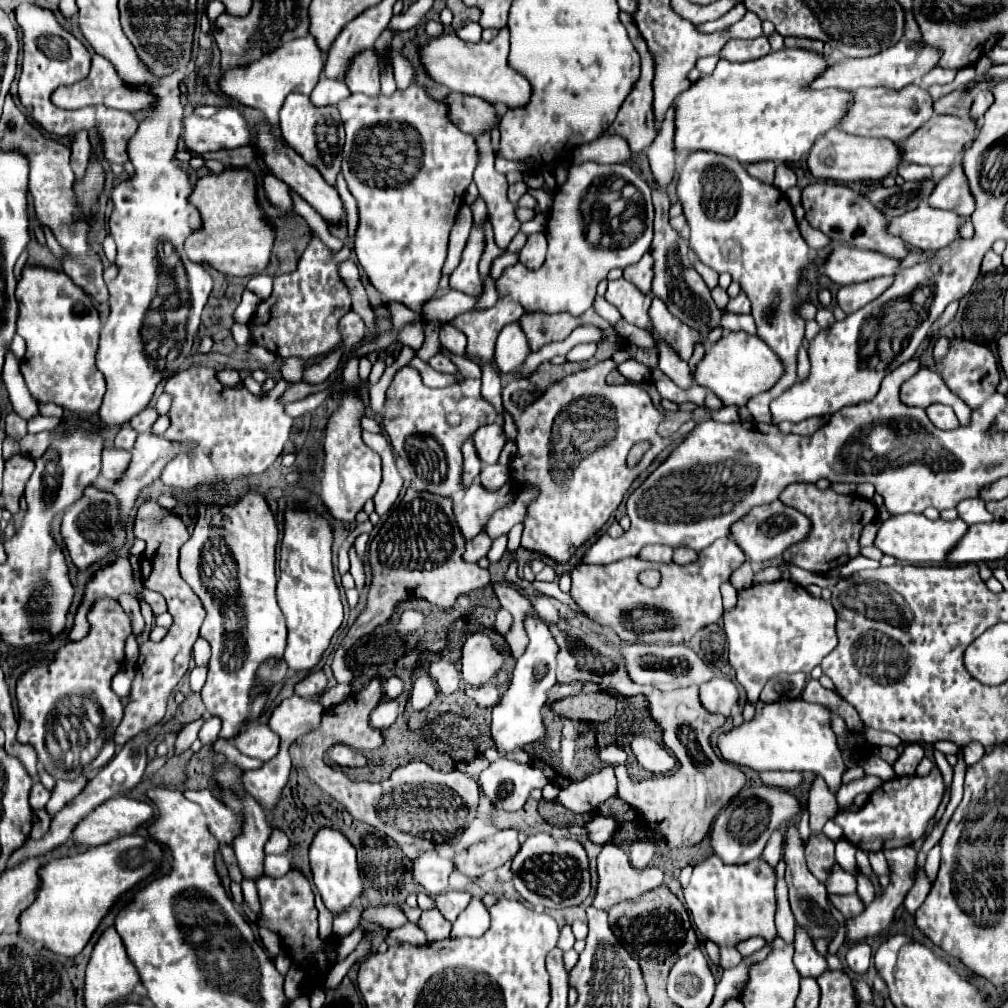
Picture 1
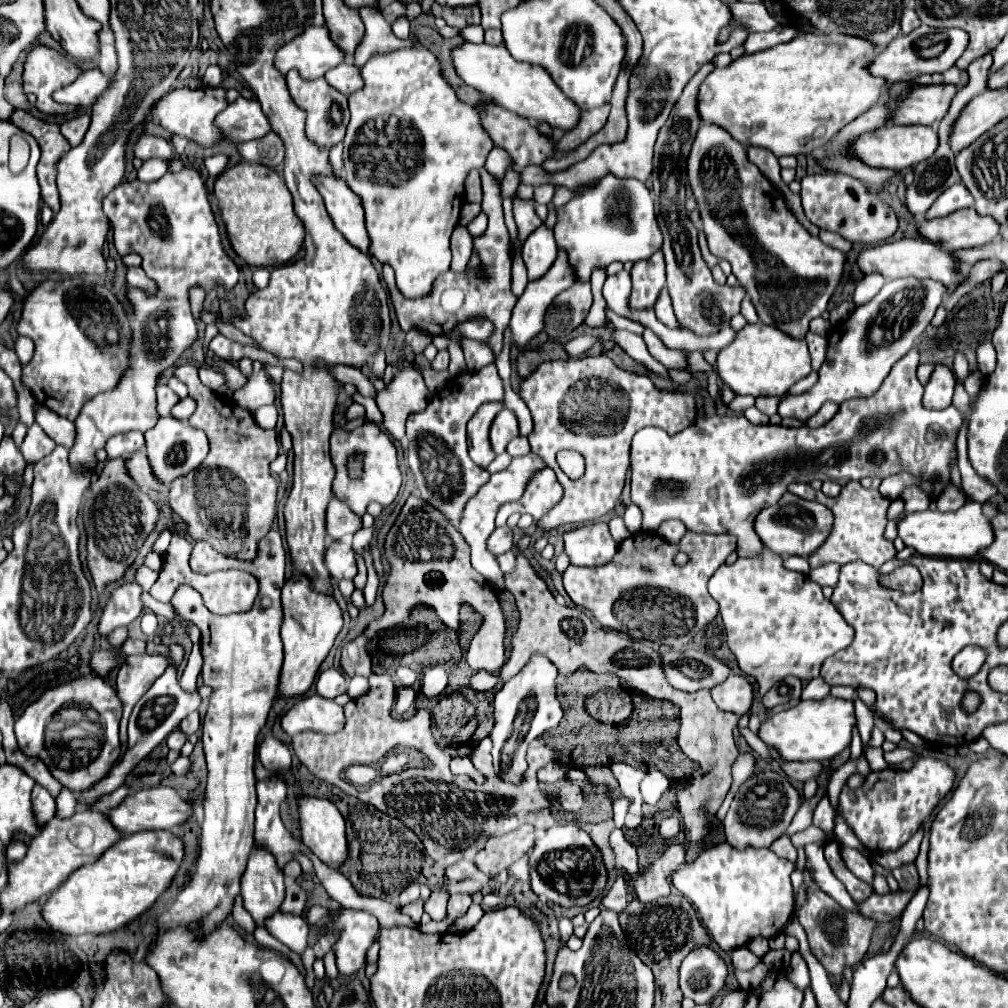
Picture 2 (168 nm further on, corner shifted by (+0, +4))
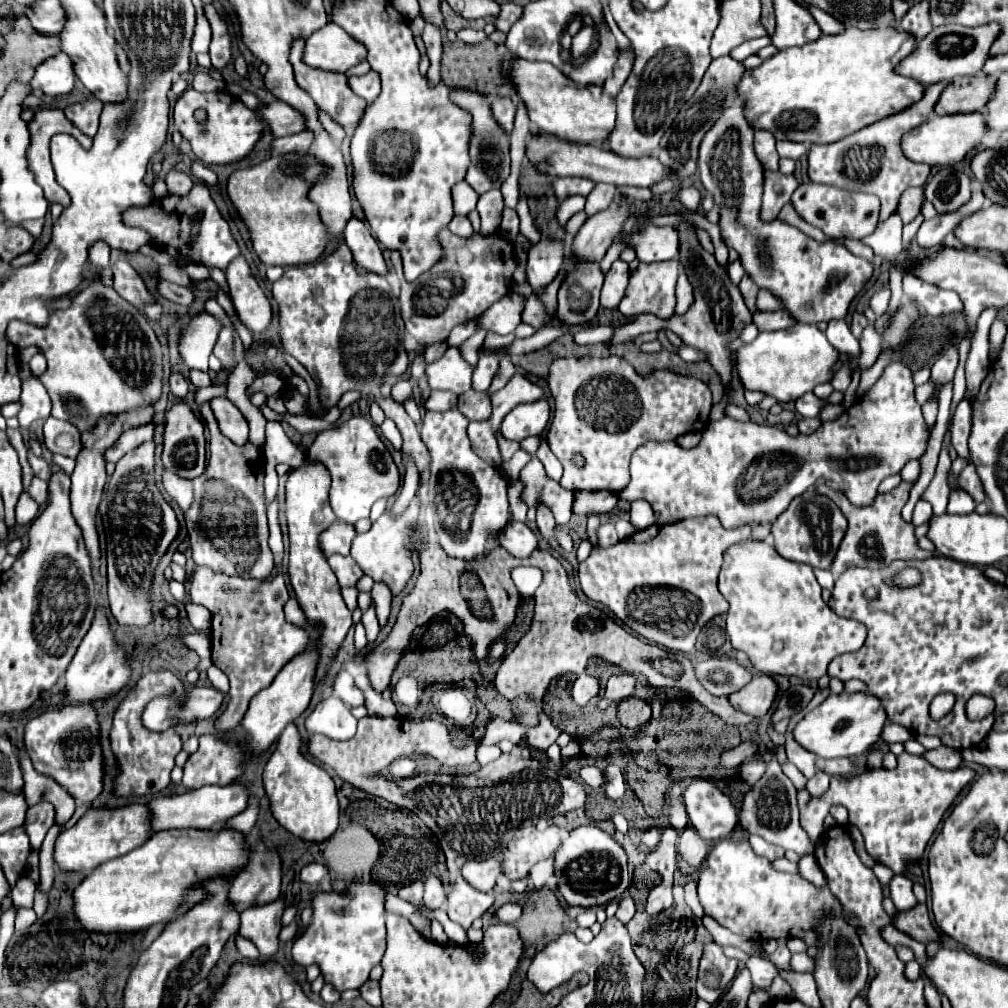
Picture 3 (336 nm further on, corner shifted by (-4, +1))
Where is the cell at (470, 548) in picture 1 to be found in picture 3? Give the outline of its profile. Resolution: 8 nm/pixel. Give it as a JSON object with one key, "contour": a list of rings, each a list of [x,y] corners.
{"contour":[[[509,522],[499,534],[501,546],[515,558],[525,558],[537,548],[537,536],[523,522]]]}

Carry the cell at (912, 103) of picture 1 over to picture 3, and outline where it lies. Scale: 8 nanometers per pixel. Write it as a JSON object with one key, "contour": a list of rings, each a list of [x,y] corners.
{"contour":[[[963,76],[953,80],[935,104],[935,114],[961,114],[961,112],[981,112],[985,102],[991,98],[995,86],[995,76]]]}

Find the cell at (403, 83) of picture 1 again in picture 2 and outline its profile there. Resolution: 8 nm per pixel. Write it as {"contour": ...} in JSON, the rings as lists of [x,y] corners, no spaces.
{"contour":[[[399,17],[397,21],[393,21],[393,33],[399,37],[399,39],[407,39],[409,37],[409,21],[407,17]]]}

